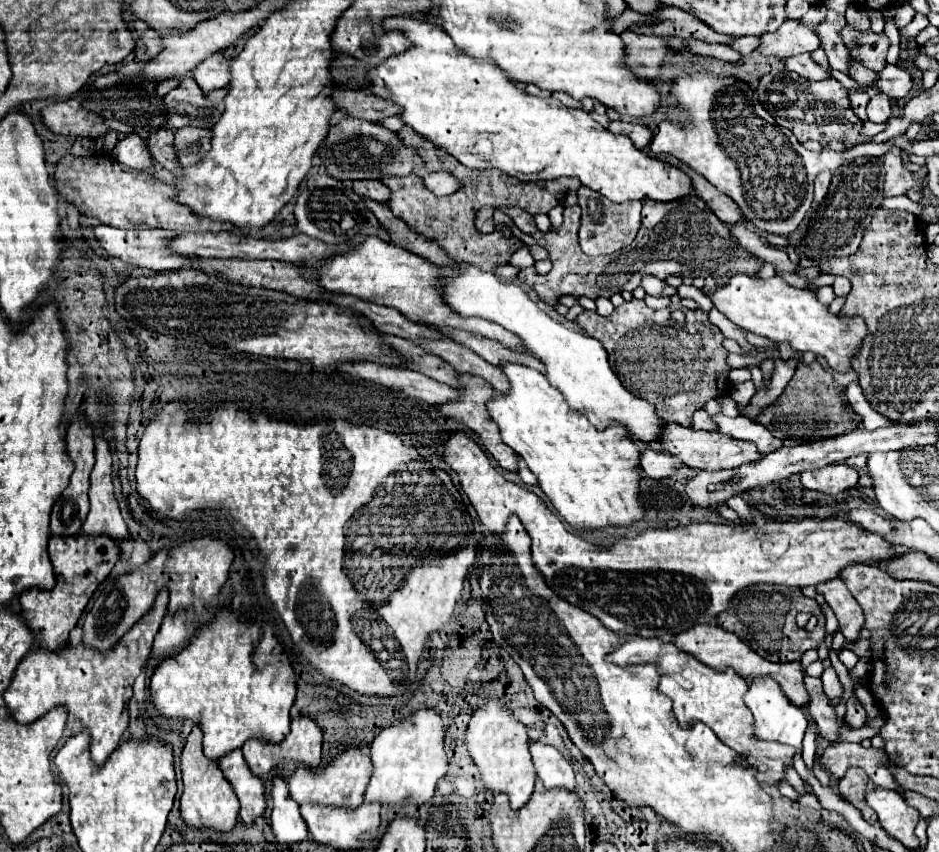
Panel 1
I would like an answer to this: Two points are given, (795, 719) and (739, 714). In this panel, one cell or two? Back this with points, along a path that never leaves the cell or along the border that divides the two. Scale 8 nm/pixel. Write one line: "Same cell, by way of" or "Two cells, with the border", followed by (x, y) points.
Two cells, with the border (748, 688), (744, 695), (744, 703), (754, 716), (755, 736), (761, 740), (775, 741), (791, 747)

